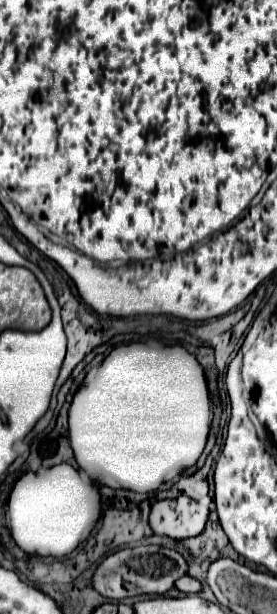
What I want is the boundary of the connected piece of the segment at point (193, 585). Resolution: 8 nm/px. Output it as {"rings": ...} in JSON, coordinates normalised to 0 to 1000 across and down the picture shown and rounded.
{"rings":[[[671,936],[671,940],[657,940],[657,943],[635,946],[635,956],[643,956],[650,963],[664,963],[664,966],[715,966],[715,963],[729,959],[729,950],[722,950],[715,943]]]}

